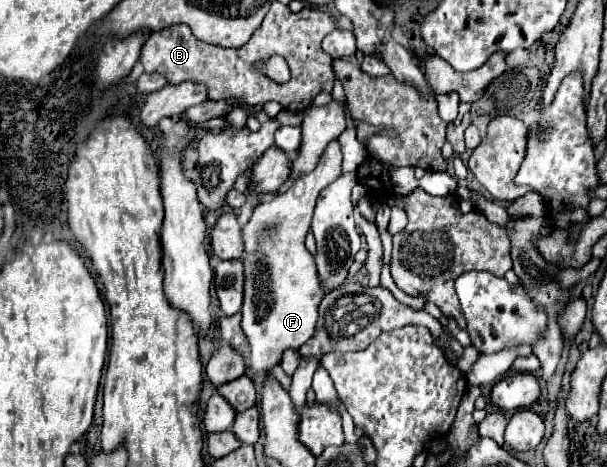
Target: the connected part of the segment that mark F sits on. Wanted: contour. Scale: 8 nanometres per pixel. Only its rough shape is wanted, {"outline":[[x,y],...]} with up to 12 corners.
{"outline":[[315,171],[265,197],[243,227],[243,327],[251,375],[315,333],[323,293],[305,247]]}

